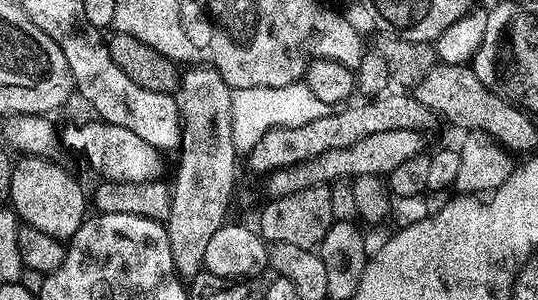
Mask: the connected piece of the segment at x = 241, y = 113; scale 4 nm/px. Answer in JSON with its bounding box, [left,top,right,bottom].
[231,81,333,153]

